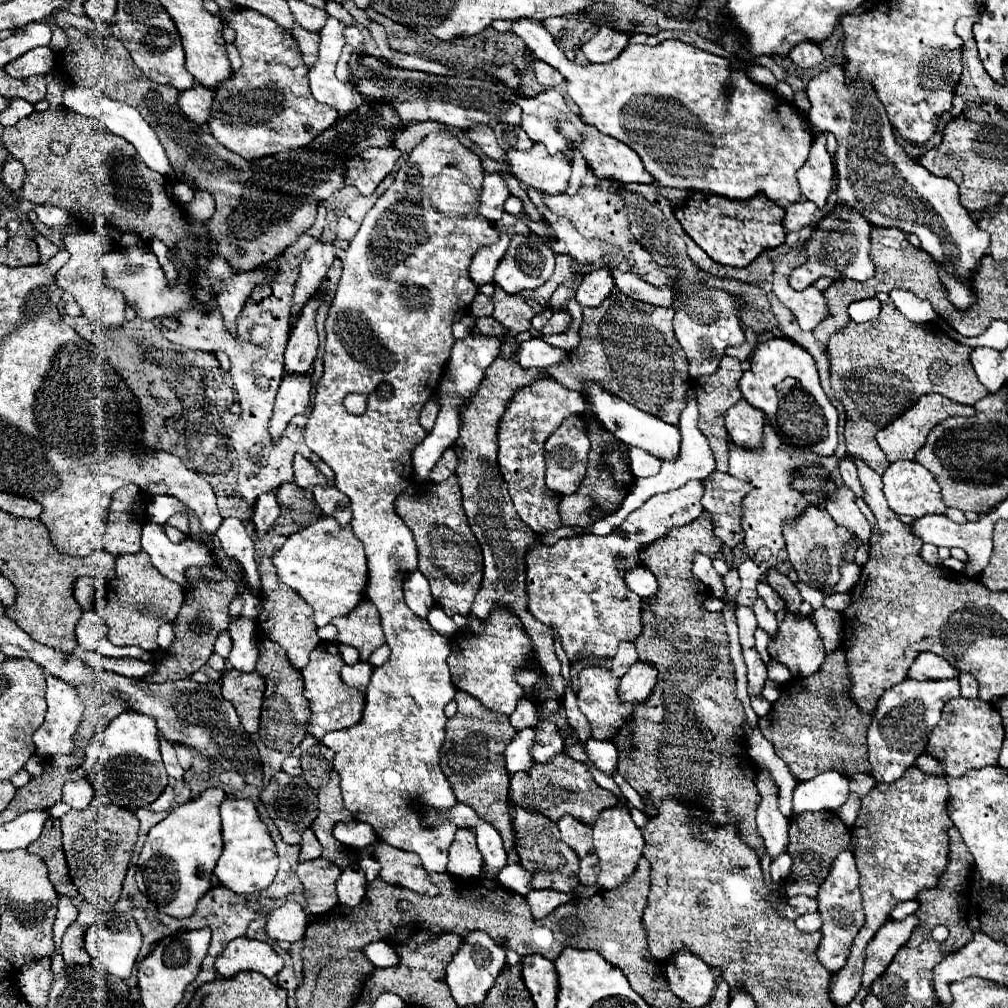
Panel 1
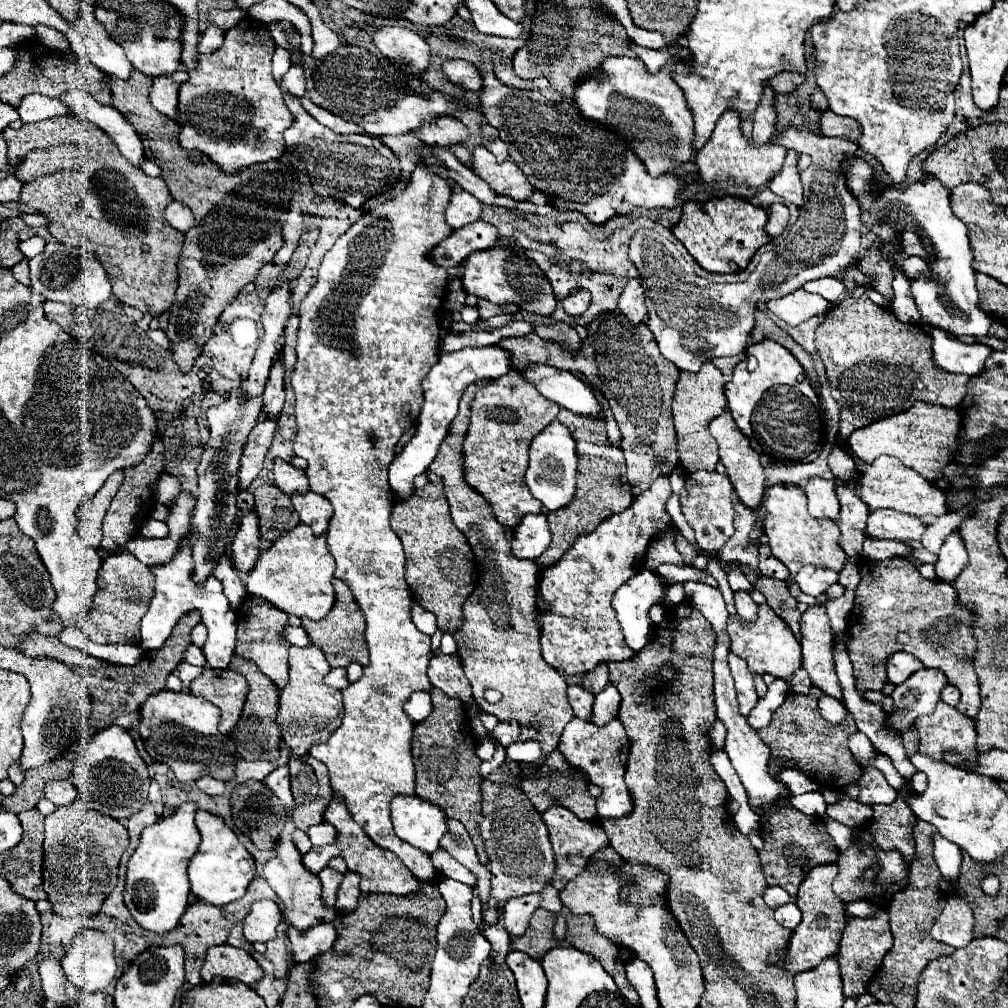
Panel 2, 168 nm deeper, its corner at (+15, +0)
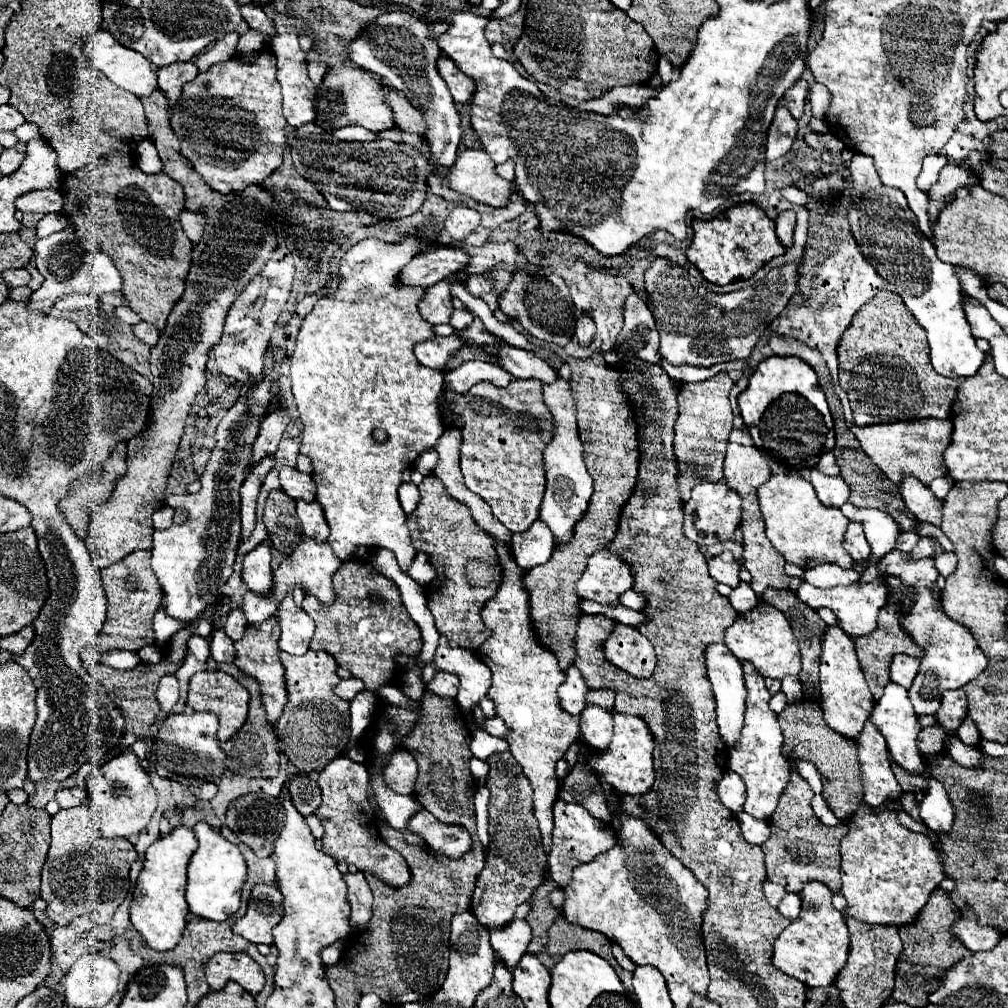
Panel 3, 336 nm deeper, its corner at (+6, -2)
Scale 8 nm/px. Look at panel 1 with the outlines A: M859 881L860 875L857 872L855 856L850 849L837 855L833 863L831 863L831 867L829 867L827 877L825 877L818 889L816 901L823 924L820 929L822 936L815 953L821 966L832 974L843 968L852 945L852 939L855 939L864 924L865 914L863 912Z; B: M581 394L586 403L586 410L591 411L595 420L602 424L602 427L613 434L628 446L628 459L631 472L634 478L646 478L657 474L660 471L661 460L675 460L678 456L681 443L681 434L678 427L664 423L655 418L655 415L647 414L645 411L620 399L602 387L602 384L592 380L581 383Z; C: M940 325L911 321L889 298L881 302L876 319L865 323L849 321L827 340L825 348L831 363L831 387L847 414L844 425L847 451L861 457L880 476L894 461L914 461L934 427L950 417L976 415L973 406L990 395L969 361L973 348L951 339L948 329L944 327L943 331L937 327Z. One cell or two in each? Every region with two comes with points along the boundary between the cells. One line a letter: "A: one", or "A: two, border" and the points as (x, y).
A: one
B: two, border (628, 447), (640, 447), (660, 460)
C: two, border (972, 406), (960, 404), (937, 392), (924, 394), (874, 435), (890, 462)

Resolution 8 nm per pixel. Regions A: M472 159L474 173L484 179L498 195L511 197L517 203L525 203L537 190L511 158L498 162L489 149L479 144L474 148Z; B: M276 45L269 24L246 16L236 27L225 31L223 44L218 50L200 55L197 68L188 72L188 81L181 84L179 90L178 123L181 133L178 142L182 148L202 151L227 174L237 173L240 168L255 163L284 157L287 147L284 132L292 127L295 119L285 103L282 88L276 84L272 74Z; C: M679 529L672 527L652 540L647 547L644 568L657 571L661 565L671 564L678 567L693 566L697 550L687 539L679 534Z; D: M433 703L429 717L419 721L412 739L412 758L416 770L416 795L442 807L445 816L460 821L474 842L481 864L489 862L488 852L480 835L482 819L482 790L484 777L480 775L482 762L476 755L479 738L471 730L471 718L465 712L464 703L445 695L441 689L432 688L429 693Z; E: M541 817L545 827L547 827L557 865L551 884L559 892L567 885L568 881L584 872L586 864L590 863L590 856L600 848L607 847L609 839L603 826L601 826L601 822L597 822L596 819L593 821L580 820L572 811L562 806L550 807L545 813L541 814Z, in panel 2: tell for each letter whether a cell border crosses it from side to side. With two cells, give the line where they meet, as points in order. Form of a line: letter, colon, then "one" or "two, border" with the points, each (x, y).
A: one
B: one
C: two, border (678, 534), (675, 536), (675, 546), (682, 555), (683, 562), (686, 565)
D: one
E: one

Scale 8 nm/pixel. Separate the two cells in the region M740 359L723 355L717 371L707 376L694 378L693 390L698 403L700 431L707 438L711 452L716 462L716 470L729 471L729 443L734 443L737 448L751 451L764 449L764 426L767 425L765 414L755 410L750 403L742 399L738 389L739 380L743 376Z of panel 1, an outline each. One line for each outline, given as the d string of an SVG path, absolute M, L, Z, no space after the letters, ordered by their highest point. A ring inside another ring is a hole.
M723 355L720 360L717 371L707 376L694 378L693 390L696 394L696 403L698 403L700 431L707 438L711 452L716 462L716 470L721 472L729 471L729 435L725 428L724 420L727 410L741 401L742 394L738 389L739 380L743 376L740 359L734 359L728 355Z
M743 400L729 408L724 420L729 440L737 448L751 451L764 449L764 426L767 425L765 414L755 410L750 403Z

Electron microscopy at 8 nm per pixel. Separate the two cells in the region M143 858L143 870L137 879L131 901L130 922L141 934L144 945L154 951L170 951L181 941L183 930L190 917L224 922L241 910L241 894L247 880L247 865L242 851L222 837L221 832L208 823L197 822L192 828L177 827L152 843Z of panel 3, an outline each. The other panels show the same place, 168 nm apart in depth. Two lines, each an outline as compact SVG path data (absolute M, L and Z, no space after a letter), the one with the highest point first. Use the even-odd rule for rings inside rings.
M197 822L192 830L197 838L198 847L190 857L187 870L185 899L189 912L193 918L227 921L236 911L241 910L242 889L248 877L242 851L208 823Z
M177 827L152 843L143 858L143 870L137 879L131 901L130 922L141 934L144 945L154 951L170 951L181 941L183 930L191 917L185 899L187 870L198 841L192 828Z

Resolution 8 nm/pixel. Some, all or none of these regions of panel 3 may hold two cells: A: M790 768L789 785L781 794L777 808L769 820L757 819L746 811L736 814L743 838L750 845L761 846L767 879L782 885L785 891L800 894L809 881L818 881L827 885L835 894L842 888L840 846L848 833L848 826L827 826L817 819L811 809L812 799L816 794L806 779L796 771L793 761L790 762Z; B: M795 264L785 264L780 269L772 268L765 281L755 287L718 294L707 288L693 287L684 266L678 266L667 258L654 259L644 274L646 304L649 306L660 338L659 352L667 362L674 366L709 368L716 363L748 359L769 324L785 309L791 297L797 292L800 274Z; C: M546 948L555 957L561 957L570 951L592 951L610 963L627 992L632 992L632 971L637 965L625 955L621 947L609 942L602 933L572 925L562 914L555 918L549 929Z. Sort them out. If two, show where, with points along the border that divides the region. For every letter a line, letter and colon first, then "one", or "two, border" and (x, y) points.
A: two, border (768, 820), (770, 834), (761, 845)
B: one
C: two, border (610, 942), (609, 948), (616, 962), (631, 972)

